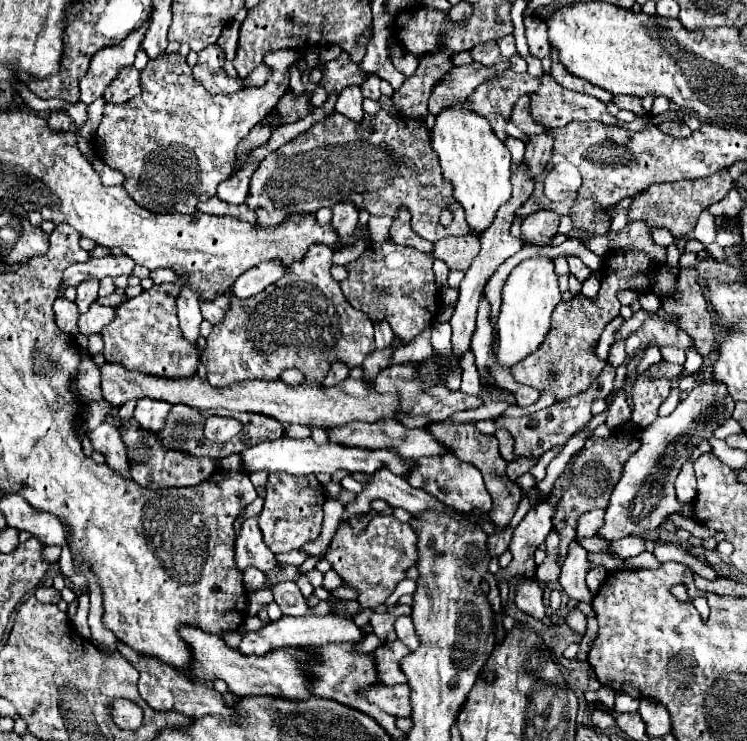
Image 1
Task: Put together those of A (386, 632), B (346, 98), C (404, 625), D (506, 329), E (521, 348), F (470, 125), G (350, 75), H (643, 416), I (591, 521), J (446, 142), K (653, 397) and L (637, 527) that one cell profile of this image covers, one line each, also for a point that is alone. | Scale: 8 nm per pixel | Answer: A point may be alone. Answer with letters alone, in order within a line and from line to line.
A
B
C
D E
F J
G
H K
I
L

